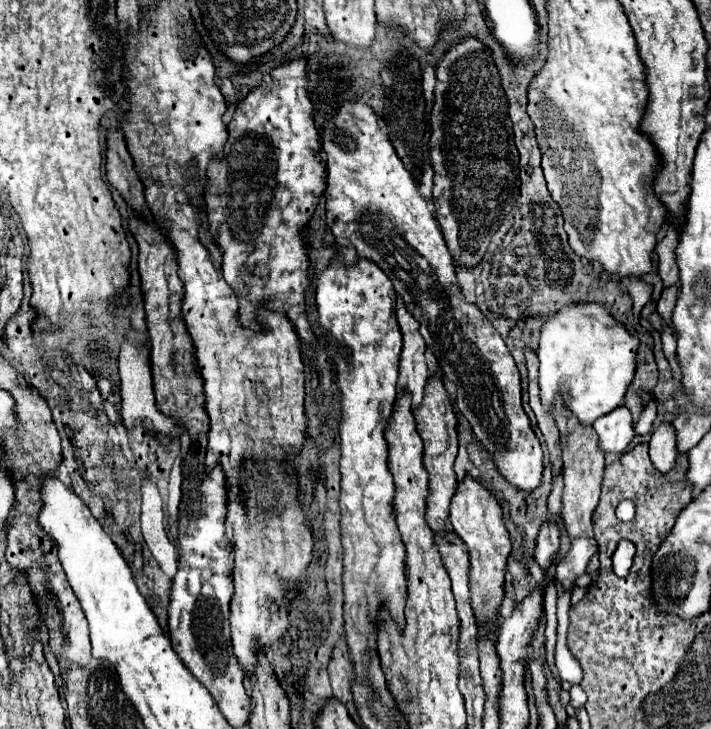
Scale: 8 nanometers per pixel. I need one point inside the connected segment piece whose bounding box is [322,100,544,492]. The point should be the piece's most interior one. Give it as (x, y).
(372, 204)

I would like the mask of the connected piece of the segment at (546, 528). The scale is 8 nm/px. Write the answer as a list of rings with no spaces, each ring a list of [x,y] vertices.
[[[544,522],[538,538],[536,538],[536,562],[540,564],[540,568],[546,568],[550,564],[550,558],[558,552],[560,546],[560,528],[556,522]]]

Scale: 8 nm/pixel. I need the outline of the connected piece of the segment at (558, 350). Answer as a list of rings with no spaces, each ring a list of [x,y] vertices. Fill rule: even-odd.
[[[596,302],[570,304],[550,316],[540,330],[540,390],[542,402],[552,408],[552,400],[560,392],[568,406],[584,426],[592,424],[604,452],[624,452],[634,438],[632,414],[622,404],[624,394],[636,372],[638,336],[622,322],[610,316],[608,308]],[[622,404],[622,406],[620,406]],[[608,412],[608,414],[606,414]]]

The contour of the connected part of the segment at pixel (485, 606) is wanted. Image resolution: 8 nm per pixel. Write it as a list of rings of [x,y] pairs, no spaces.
[[[466,474],[456,484],[456,492],[450,504],[448,516],[452,530],[468,544],[470,554],[470,596],[472,608],[478,618],[492,620],[492,630],[502,624],[500,602],[504,598],[504,574],[506,574],[506,558],[510,554],[510,536],[502,522],[502,508],[496,498],[482,486],[480,480]]]

